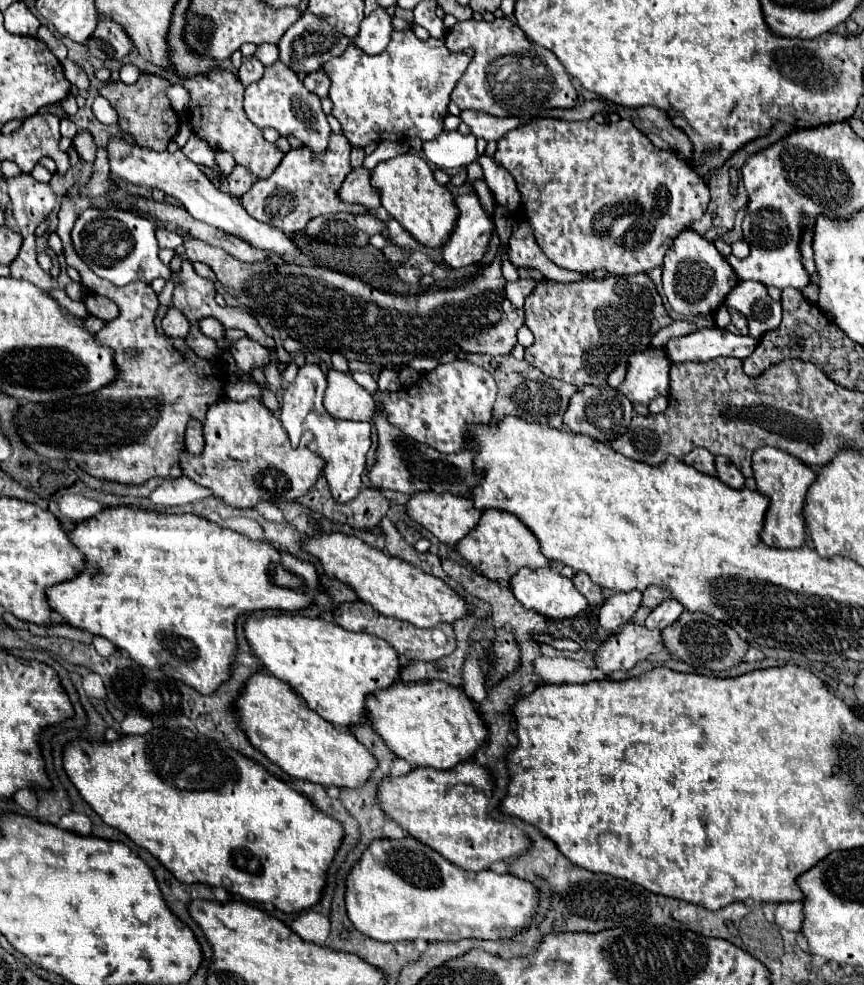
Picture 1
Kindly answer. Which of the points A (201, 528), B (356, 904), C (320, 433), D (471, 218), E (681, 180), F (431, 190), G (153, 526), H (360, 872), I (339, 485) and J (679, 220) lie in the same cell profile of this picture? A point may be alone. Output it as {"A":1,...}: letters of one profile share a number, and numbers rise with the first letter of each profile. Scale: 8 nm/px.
{"A":1,"B":2,"C":3,"D":4,"E":5,"F":6,"G":1,"H":2,"I":3,"J":5}

